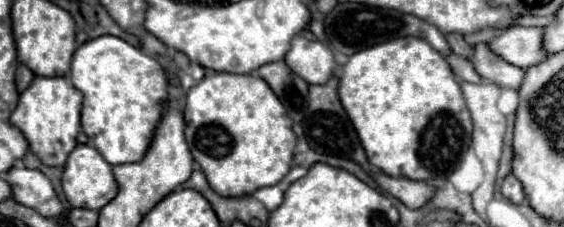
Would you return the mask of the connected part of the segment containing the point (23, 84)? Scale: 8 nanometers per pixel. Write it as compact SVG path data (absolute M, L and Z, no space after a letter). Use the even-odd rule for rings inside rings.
M19 63L19 67L17 67L17 89L19 91L25 91L29 87L29 83L33 81L33 77L35 77L33 71L27 65Z

